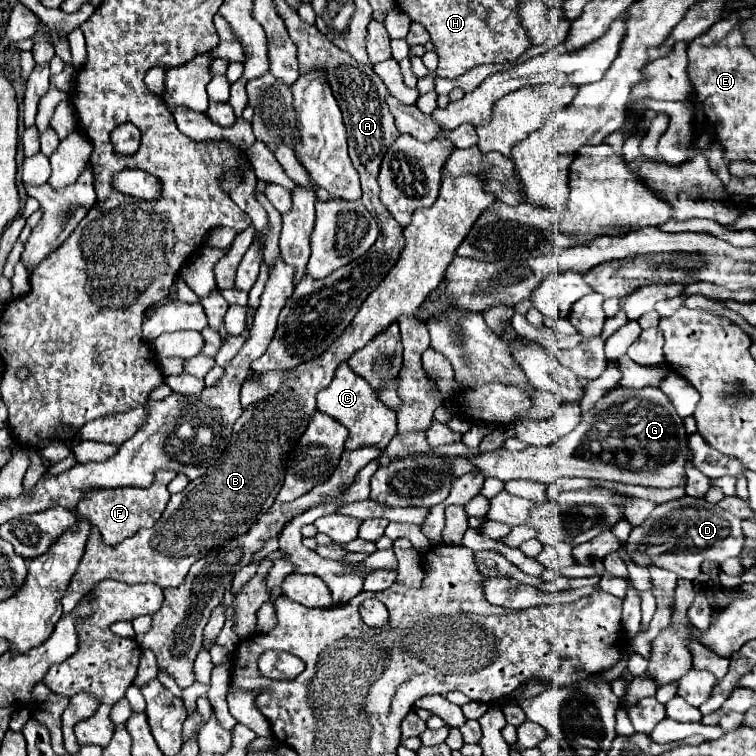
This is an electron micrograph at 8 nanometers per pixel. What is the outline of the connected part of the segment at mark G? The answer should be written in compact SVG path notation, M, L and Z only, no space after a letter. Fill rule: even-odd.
M651 386L641 390L609 390L595 404L595 408L583 416L581 424L573 432L549 446L529 446L519 452L497 448L493 452L457 458L471 462L473 470L481 472L485 478L499 478L501 482L533 480L551 484L561 478L561 474L569 474L619 482L627 480L629 484L639 484L641 480L649 480L649 484L667 484L653 488L673 488L687 484L687 432L683 428L683 420L677 416L667 396L659 388ZM607 452L613 454L613 460L601 458Z

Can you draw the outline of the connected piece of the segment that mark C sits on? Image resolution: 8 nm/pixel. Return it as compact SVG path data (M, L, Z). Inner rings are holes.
M339 364L333 382L317 394L317 408L321 412L329 414L331 418L339 420L349 430L345 450L357 450L357 448L363 448L363 446L375 446L379 450L385 450L387 444L391 442L391 438L397 432L395 412L385 408L377 400L371 384L365 378L351 372L351 368L347 364Z

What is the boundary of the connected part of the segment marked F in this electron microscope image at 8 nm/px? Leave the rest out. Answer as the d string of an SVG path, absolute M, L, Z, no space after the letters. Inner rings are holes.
M159 470L155 474L155 482L149 488L115 488L115 490L93 490L87 494L75 508L79 520L87 520L89 524L97 526L105 544L115 546L125 538L133 536L141 528L151 528L163 514L171 494L167 492L167 484L177 474L171 470Z

